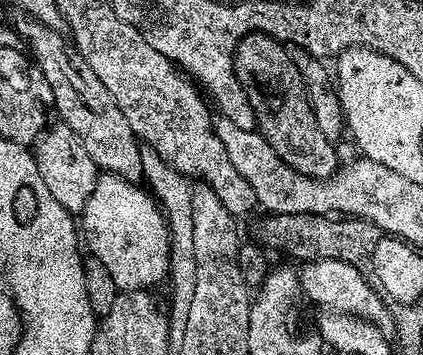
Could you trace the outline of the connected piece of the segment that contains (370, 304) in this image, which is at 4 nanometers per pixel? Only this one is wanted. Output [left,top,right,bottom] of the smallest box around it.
[298,257,395,337]

